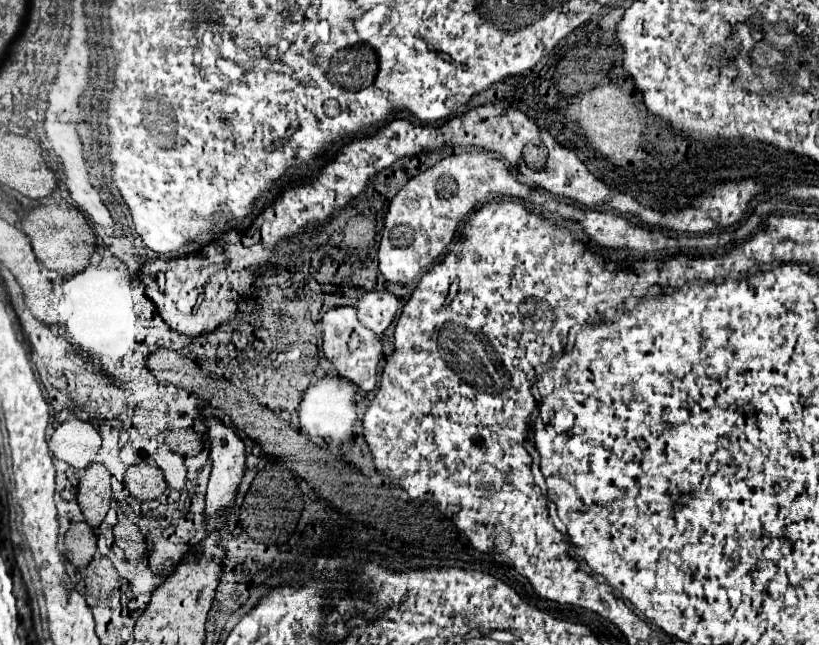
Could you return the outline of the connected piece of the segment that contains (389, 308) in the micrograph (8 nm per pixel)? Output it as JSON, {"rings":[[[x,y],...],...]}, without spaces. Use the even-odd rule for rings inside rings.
{"rings":[[[372,290],[366,292],[356,306],[360,322],[376,334],[382,334],[396,318],[398,298],[386,290]]]}

